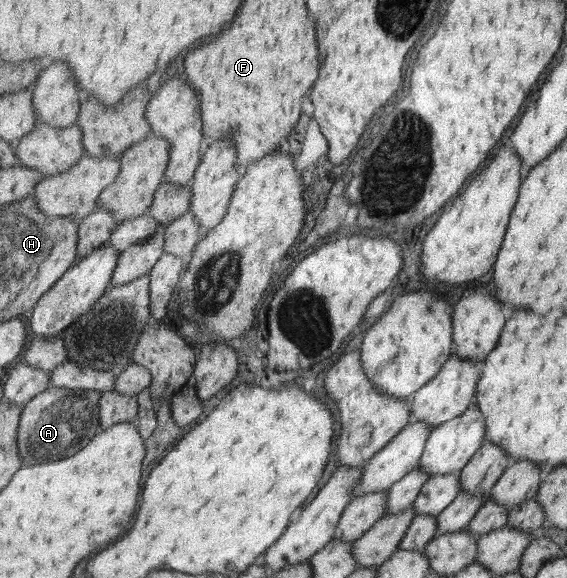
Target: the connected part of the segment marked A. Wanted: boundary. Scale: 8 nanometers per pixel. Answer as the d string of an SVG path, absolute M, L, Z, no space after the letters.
M51 385L24 406L19 426L19 447L25 465L74 456L100 433L100 399L103 392Z

